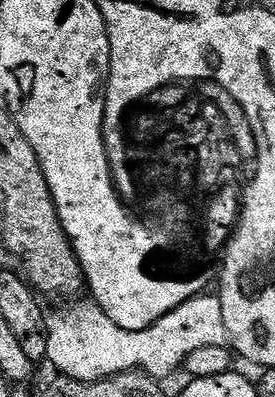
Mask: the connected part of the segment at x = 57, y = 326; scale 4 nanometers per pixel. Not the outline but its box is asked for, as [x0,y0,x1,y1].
[47,295,229,378]

